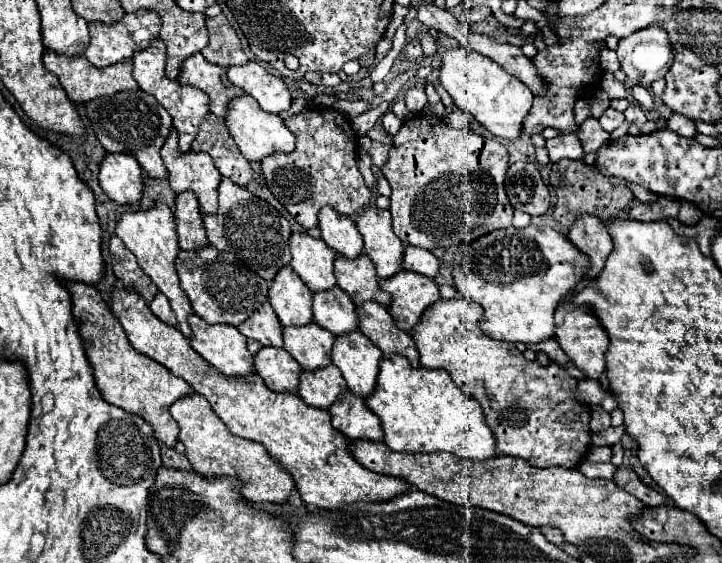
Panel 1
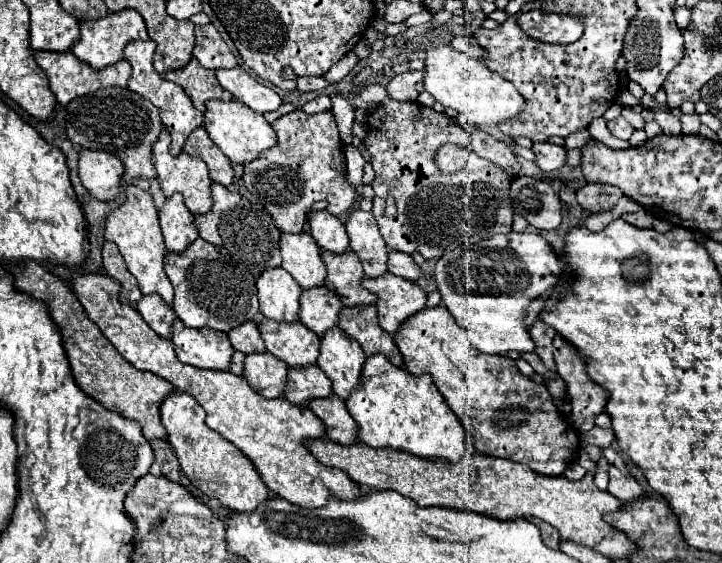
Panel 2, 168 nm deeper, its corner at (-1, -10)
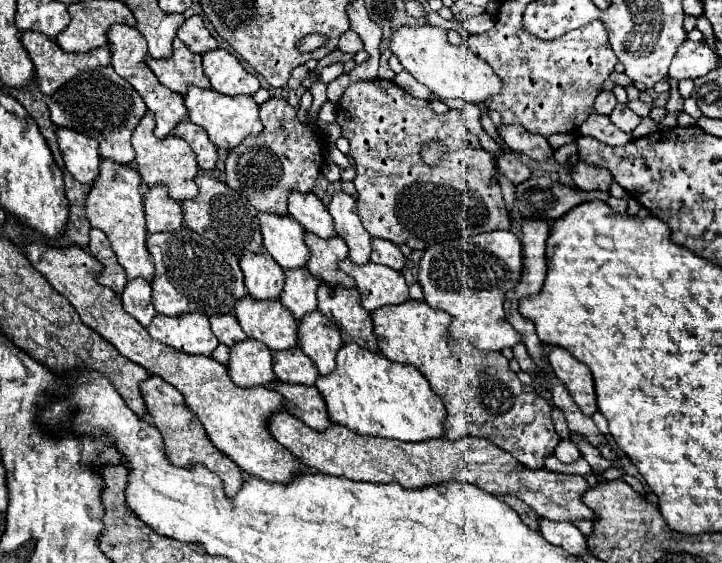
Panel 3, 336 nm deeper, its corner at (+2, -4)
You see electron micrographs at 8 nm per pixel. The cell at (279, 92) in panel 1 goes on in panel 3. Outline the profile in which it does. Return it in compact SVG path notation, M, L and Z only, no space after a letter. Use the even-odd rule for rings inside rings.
M224 48L206 52L202 56L202 66L204 66L206 76L212 82L212 88L220 94L252 96L254 92L260 90L258 78L246 72L244 66L238 62L238 58Z

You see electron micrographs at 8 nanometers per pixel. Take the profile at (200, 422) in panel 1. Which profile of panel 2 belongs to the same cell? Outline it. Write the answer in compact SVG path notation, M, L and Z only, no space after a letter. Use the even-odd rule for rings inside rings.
M173 390L161 402L159 410L161 422L169 434L169 444L175 450L185 476L197 490L201 490L205 496L217 498L225 508L237 512L253 512L257 504L269 498L269 490L263 484L259 472L253 464L249 464L251 460L247 460L241 450L237 450L231 442L205 424L205 410L197 404L195 398Z

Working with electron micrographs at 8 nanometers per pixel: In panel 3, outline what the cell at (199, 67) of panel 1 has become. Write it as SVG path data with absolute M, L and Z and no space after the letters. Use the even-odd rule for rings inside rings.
M174 38L174 54L170 58L154 60L148 56L146 64L164 86L182 96L186 96L188 86L210 88L210 80L202 72L202 56L192 54L178 38Z

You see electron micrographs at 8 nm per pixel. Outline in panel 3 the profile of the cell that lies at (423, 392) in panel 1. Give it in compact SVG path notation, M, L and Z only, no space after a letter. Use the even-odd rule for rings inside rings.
M344 344L336 356L336 370L330 376L320 376L316 388L326 400L332 422L360 436L396 438L402 442L424 442L444 436L446 410L416 366L394 364L382 354Z

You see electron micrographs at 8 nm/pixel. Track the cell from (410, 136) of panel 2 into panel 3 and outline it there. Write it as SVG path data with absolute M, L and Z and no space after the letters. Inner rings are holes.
M372 80L372 82L354 82L348 86L348 90L344 92L342 100L338 102L338 124L342 126L344 130L344 136L350 140L350 156L354 158L356 162L356 168L358 168L358 174L354 178L354 186L358 190L358 214L362 218L362 224L364 228L374 236L374 238L384 238L384 240L390 240L394 244L406 244L410 246L412 250L426 250L430 248L430 244L436 244L436 242L444 242L444 240L450 240L450 238L456 238L456 236L476 236L476 234L482 234L482 232L492 232L492 230L510 230L512 224L510 224L510 216L508 216L508 210L504 206L504 200L502 200L502 192L500 192L500 184L498 184L498 170L496 170L496 162L494 162L494 156L484 150L478 142L478 138L466 130L466 126L462 124L462 120L454 114L454 112L446 112L446 114L436 114L430 106L430 100L420 100L420 98L414 98L410 94L406 94L406 90L402 90L400 86L396 86L394 82L390 80ZM428 140L442 140L446 142L446 146L450 148L450 154L442 160L442 164L438 166L428 166L424 164L424 160L420 158L420 144L428 142Z

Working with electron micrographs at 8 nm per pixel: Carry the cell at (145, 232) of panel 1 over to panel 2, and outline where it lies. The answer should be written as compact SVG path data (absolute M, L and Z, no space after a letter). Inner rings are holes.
M135 184L125 186L125 202L111 210L105 218L105 240L117 244L129 272L137 278L139 290L143 294L159 294L169 306L173 304L173 286L163 272L165 258L165 242L157 220L157 208L149 192L137 188Z

